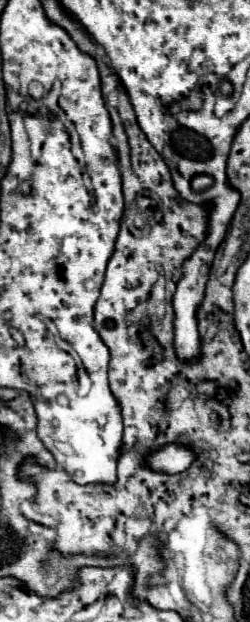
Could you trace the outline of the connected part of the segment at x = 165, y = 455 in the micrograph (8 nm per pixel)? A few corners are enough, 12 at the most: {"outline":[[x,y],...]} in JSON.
{"outline":[[170,445],[150,455],[146,465],[182,473],[194,461],[190,449]]}

